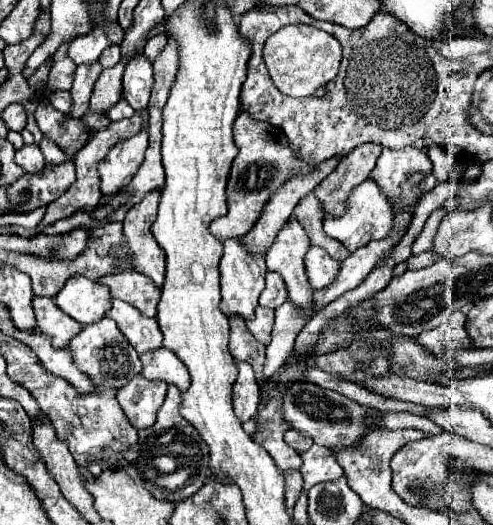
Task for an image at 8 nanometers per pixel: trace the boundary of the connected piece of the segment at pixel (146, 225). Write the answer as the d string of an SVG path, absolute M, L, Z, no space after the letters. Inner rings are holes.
M154 189L140 203L132 205L122 223L136 271L150 277L156 283L156 287L162 287L164 271L166 271L164 249L156 243L156 239L152 239L152 231L150 231L158 213L160 191L162 189Z

